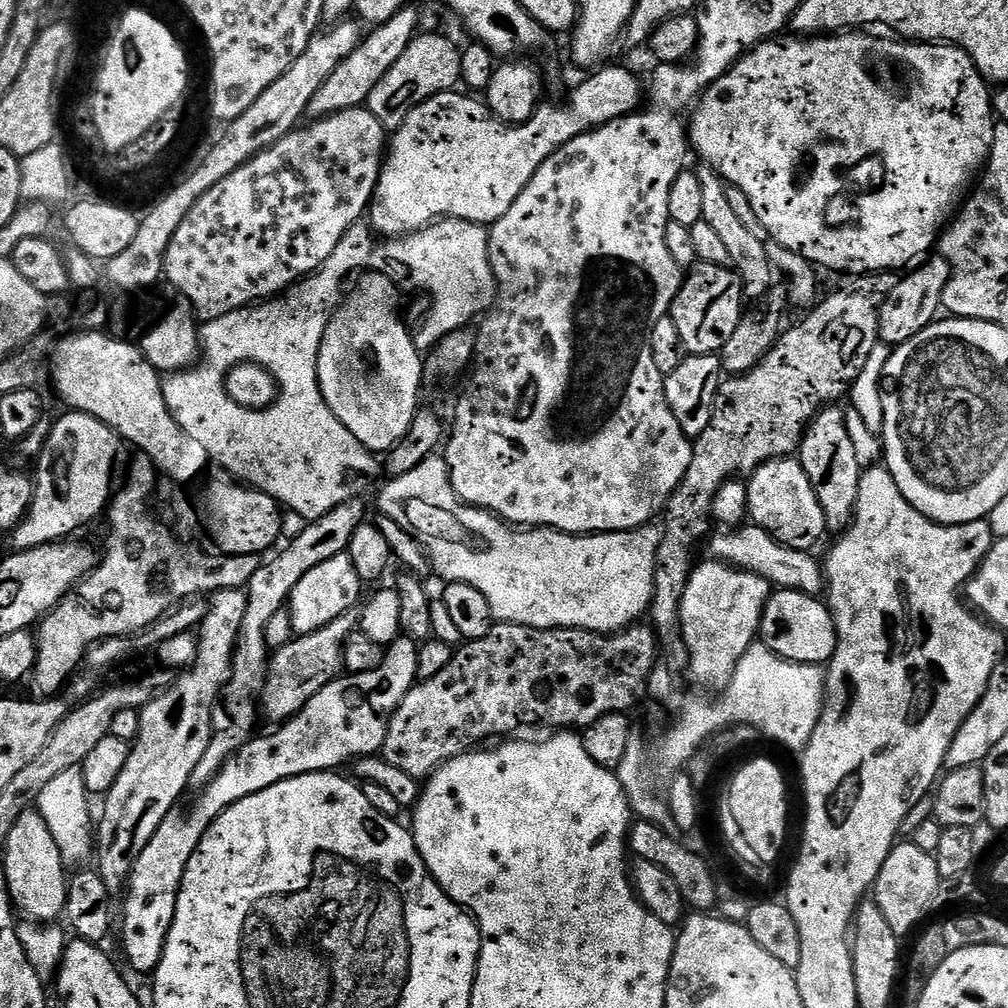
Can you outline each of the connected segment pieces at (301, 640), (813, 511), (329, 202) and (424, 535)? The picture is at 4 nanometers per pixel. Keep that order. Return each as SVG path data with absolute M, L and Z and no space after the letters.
M355 611L334 618L322 630L314 630L305 636L296 634L292 640L271 653L268 661L268 680L260 693L259 703L262 705L262 716L273 720L273 725L279 726L300 713L330 682L334 682L345 671L344 647L350 633L357 631L358 616Z
M799 459L767 460L747 477L746 483L748 512L755 527L766 530L766 534L770 534L778 542L803 552L812 552L815 544L826 536L818 494L814 494L814 486L810 486L810 478L806 478Z
M364 106L351 108L345 112L335 112L332 116L316 118L311 123L309 128L297 127L264 152L257 153L247 164L235 169L224 181L218 182L208 193L202 194L202 198L198 198L190 214L182 218L182 226L178 226L178 234L174 234L168 252L164 256L164 276L189 300L187 303L197 317L205 321L217 320L239 308L251 308L263 301L279 297L293 284L299 284L304 277L320 271L320 267L330 258L330 254L334 254L334 246L342 242L346 230L361 223L363 216L360 215L363 212L365 215L369 211L380 181L380 170L386 159L386 130L380 125L378 118L374 118L374 114Z
M436 453L420 462L410 473L391 477L389 484L384 485L378 494L379 513L394 519L411 536L415 537L428 553L431 569L445 583L466 582L470 586L478 586L482 594L486 594L486 602L490 602L490 610L497 621L505 624L521 624L531 628L585 628L591 632L611 634L620 632L623 628L631 628L633 624L643 621L649 615L652 606L653 584L655 582L656 551L660 545L660 536L652 536L652 528L645 526L635 528L632 532L598 532L590 536L572 536L568 532L555 532L552 528L529 528L521 530L513 526L485 508L474 507L459 500L449 476L447 459Z

